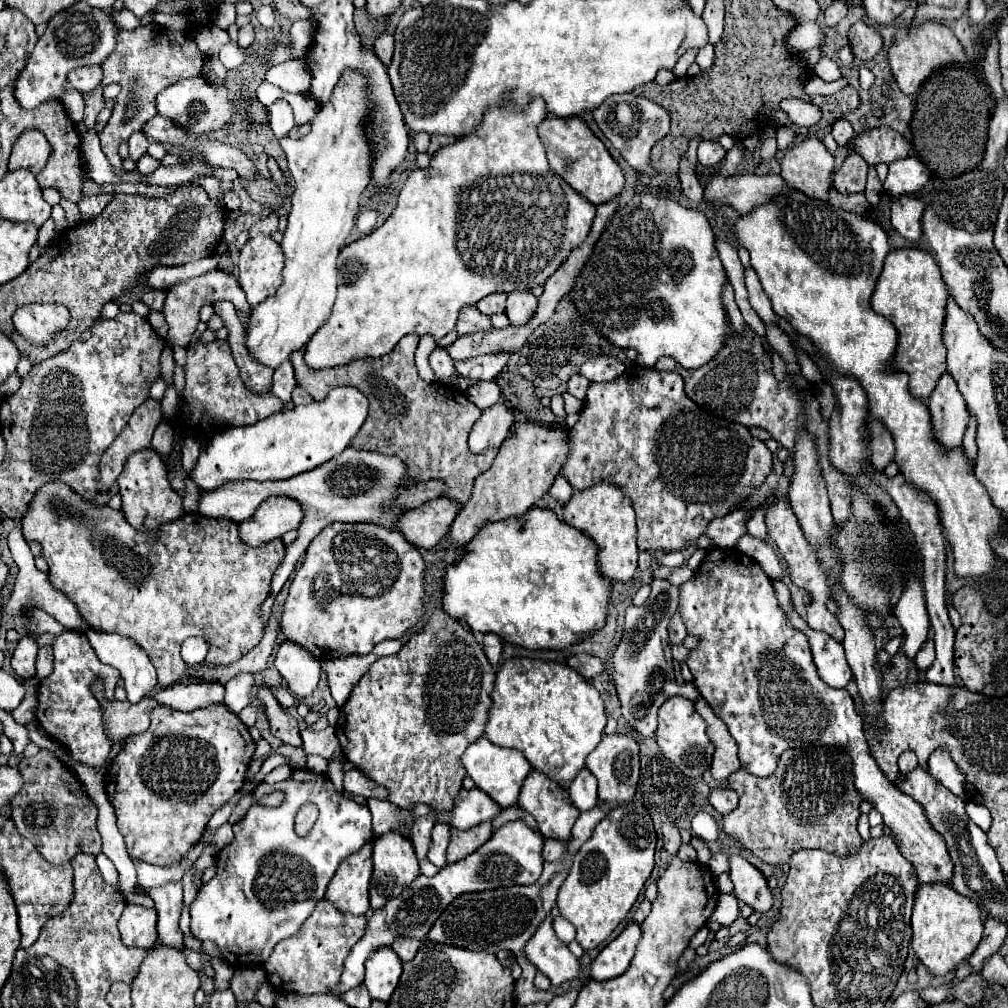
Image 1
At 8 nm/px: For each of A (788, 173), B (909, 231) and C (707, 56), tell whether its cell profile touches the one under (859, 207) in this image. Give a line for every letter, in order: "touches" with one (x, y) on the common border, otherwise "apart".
A: touches (827, 193)
B: apart
C: apart

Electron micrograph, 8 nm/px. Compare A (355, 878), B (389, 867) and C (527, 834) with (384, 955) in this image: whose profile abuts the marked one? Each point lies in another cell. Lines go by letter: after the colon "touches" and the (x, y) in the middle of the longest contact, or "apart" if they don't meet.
A: apart
B: apart
C: touches (367, 958)

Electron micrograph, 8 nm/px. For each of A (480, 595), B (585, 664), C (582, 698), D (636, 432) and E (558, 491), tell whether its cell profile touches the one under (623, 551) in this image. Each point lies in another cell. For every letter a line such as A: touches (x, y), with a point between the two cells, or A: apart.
A: touches (595, 543)
B: apart
C: apart
D: touches (625, 495)
E: touches (569, 498)

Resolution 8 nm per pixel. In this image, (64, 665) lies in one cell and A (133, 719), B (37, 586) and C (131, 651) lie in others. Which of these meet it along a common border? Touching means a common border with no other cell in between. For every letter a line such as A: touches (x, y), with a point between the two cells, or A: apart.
A: touches (103, 724)
B: touches (75, 630)
C: touches (99, 658)

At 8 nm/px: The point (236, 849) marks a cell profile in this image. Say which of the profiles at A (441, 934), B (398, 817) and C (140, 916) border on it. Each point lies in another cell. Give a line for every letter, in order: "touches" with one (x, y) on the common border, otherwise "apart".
A: apart
B: touches (371, 820)
C: apart

